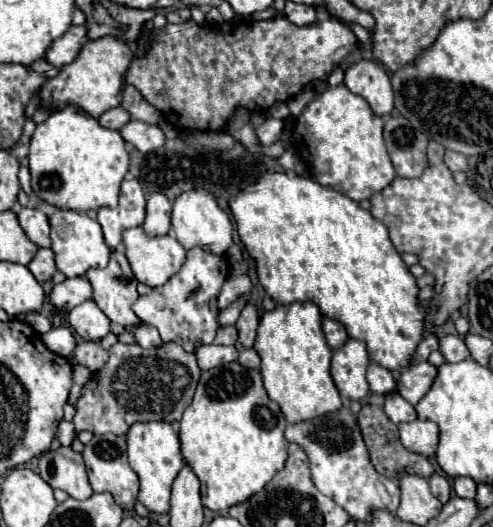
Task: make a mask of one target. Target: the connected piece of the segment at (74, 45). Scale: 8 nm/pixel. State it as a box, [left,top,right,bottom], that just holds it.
[45,26,85,68]

